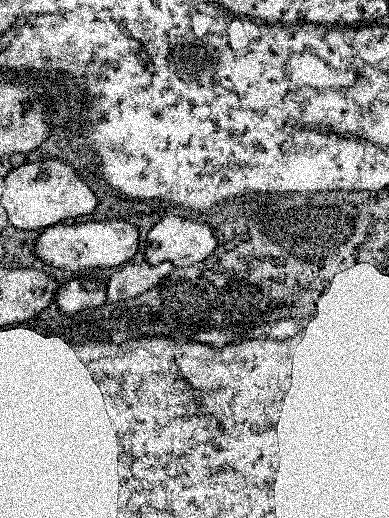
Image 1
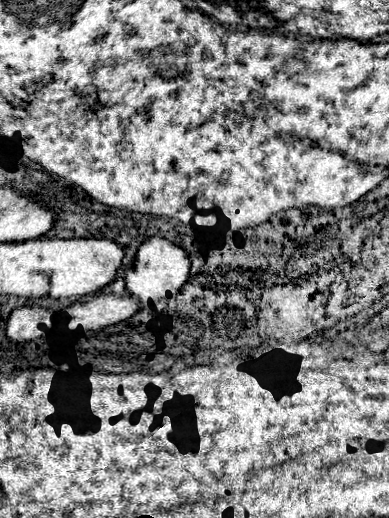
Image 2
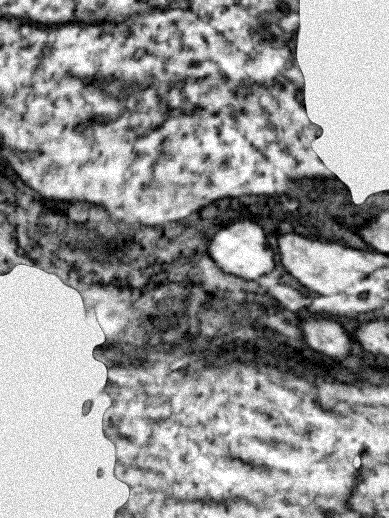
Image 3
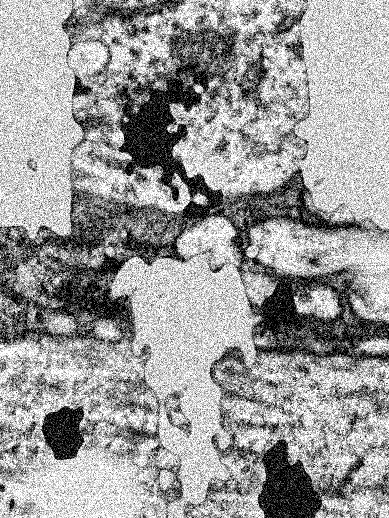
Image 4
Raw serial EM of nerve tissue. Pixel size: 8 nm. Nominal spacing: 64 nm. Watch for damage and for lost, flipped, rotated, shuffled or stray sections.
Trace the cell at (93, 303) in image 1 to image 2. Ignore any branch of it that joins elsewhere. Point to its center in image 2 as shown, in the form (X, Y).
(25, 325)

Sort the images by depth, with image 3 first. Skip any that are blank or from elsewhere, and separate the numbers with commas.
3, 2, 4, 1

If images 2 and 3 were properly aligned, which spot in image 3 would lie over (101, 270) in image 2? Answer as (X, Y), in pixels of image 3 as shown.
(294, 256)

